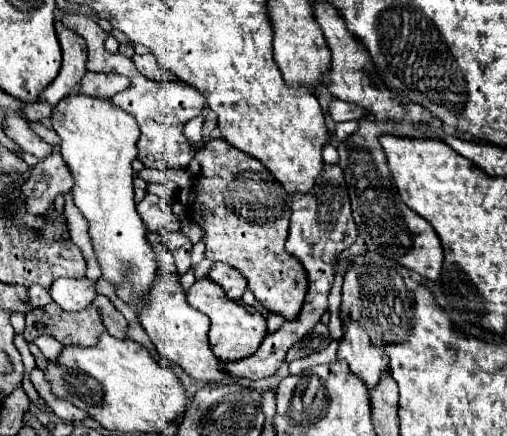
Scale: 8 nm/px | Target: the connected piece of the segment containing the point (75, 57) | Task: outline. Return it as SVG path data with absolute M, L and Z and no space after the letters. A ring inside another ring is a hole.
M56 20L54 26L60 44L64 44L64 64L56 80L40 94L40 100L46 100L52 106L56 106L64 96L68 96L86 74L86 50L82 38L68 30L60 20Z

